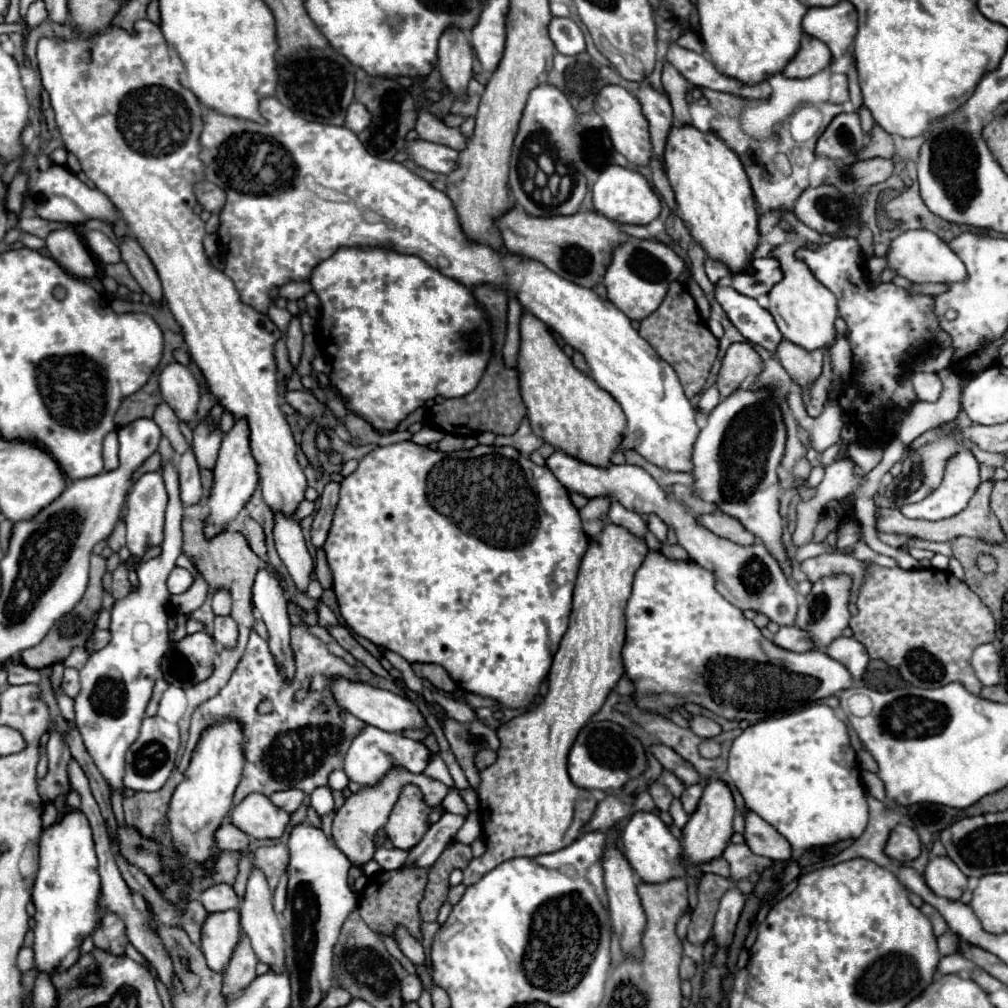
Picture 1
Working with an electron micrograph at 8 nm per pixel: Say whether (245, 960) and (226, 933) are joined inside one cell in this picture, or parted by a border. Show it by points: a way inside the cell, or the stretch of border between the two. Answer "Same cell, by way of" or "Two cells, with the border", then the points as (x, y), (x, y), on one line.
Two cells, with the border (223, 974), (237, 948), (242, 932)

